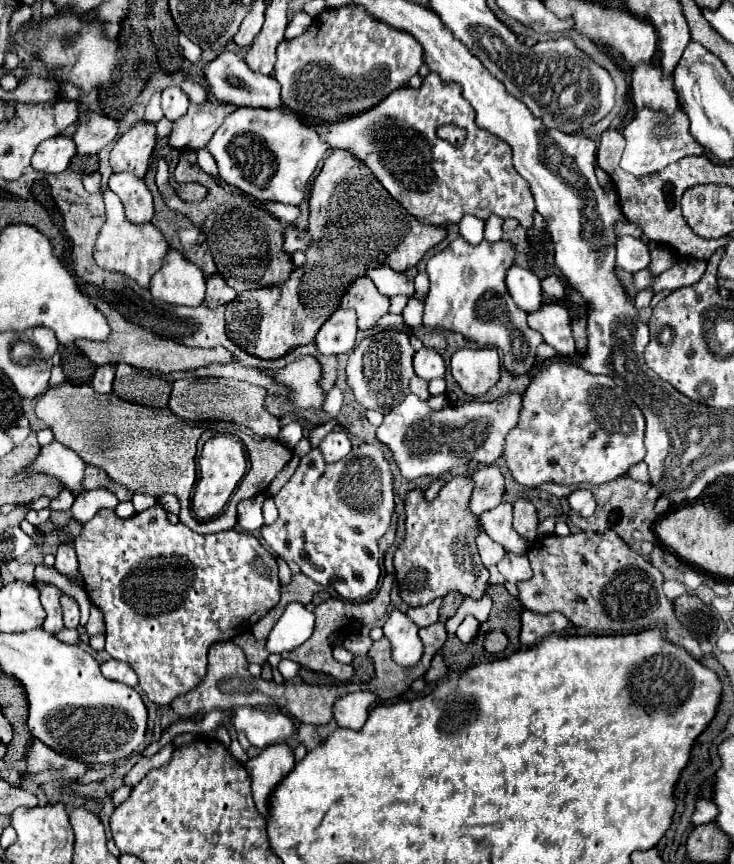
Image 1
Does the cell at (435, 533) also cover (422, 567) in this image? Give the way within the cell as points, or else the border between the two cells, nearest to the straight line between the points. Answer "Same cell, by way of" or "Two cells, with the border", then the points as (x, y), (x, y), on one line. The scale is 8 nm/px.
Same cell, by way of (422, 541), (426, 556)

